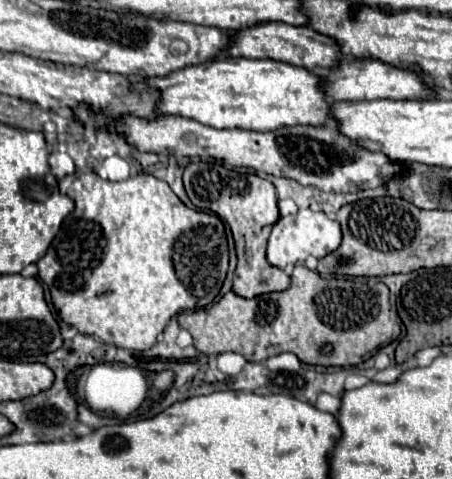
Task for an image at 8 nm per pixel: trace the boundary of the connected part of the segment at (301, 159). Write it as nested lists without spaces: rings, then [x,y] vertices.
[[[159,115],[153,121],[139,117],[125,117],[113,123],[113,131],[125,133],[127,141],[139,151],[173,153],[187,157],[215,157],[233,167],[251,167],[257,173],[269,173],[275,177],[289,177],[301,185],[313,185],[333,193],[357,193],[361,189],[373,189],[387,183],[391,177],[403,175],[403,165],[387,159],[385,153],[371,153],[355,141],[347,141],[343,133],[333,125],[325,127],[283,127],[269,133],[245,131],[245,129],[213,129],[193,119]]]

